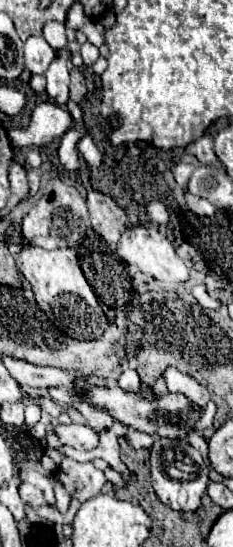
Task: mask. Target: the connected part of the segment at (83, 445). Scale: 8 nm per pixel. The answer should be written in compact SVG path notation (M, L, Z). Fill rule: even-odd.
M56 425L56 435L64 445L70 445L78 451L92 451L100 443L100 437L86 425Z

